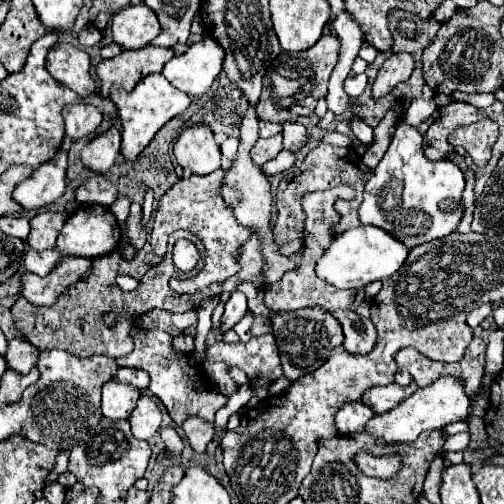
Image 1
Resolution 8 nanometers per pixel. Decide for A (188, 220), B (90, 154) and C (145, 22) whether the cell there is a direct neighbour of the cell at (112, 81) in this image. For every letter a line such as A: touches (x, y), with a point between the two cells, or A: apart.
A: apart
B: apart
C: touches (137, 48)

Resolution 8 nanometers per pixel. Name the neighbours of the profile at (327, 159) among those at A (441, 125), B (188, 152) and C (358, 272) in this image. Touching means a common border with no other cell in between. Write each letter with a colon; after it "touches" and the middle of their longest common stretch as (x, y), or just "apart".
A: apart
B: apart
C: touches (347, 229)

